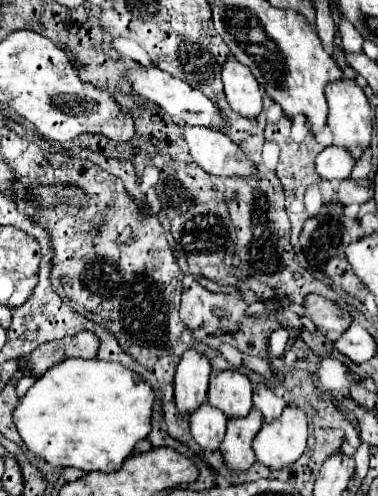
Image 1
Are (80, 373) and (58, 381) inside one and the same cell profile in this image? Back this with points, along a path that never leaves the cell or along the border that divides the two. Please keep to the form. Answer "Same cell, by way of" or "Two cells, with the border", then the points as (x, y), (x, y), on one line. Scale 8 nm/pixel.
Same cell, by way of (70, 372)

